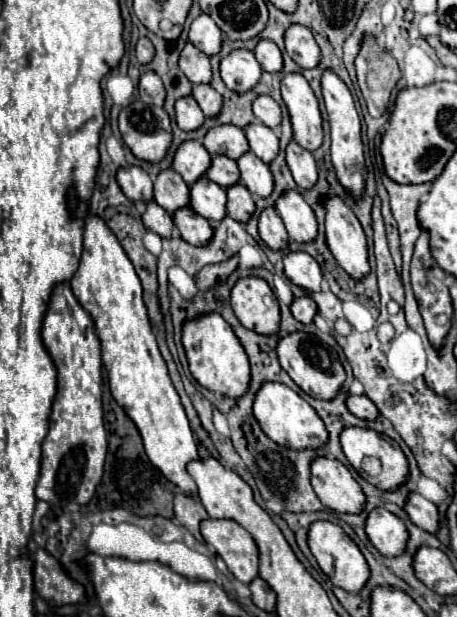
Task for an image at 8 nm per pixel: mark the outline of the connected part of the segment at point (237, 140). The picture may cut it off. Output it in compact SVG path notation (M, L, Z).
M216 125L208 129L208 133L202 139L202 145L210 155L226 155L226 157L240 157L240 153L246 153L248 141L244 137L244 131L234 127L234 125Z

